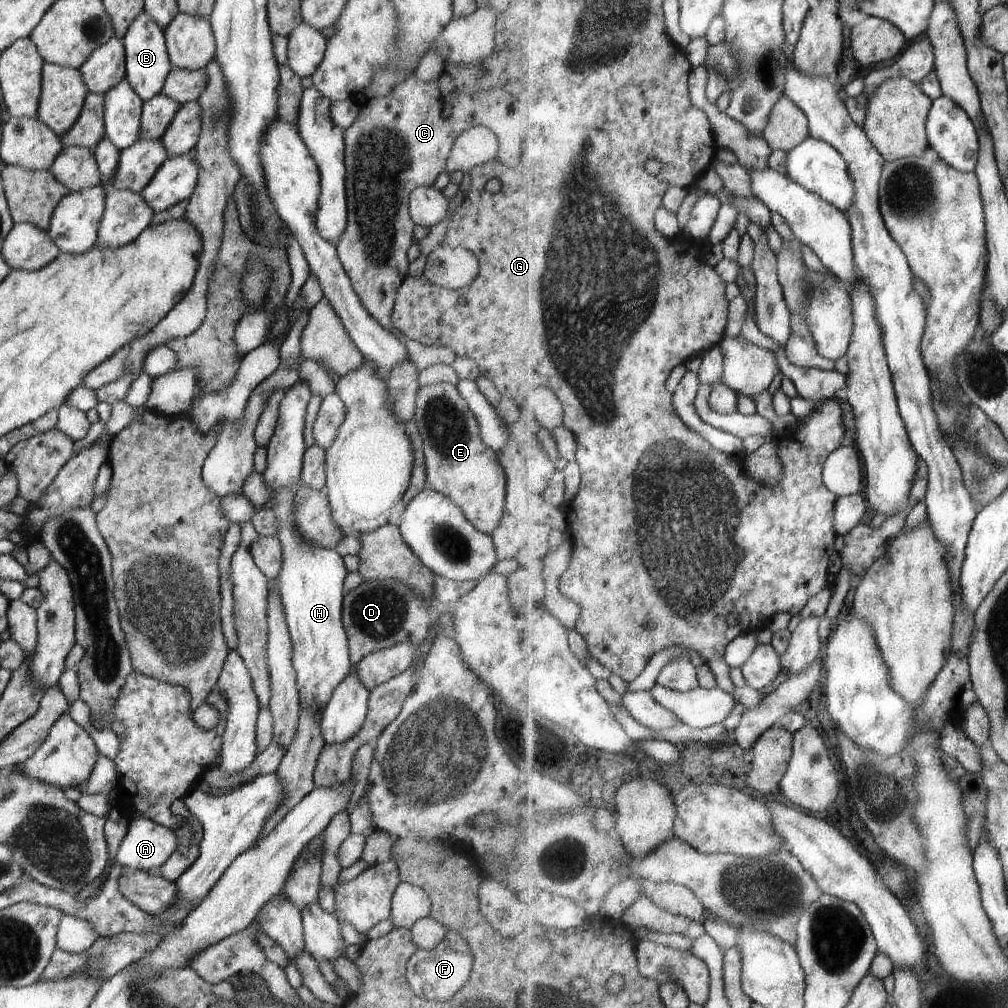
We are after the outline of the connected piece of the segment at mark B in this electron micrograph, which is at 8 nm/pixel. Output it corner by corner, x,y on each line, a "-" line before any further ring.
142,11
128,27
122,38
122,44
124,44
125,52
125,78
134,88
134,92
143,101
158,96
164,88
168,73
172,70
172,64
168,60
164,30
154,22
154,18
150,18
146,12

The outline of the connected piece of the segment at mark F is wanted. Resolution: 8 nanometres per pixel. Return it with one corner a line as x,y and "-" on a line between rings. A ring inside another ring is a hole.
454,930
446,931
444,940
434,950
420,950
407,962
408,982
414,994
432,1002
446,1002
454,997
462,986
468,984
472,972
472,954
468,942

